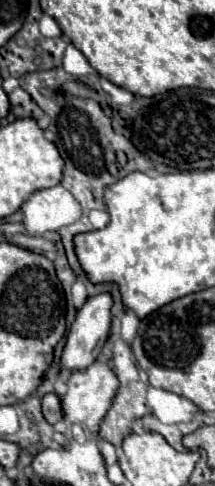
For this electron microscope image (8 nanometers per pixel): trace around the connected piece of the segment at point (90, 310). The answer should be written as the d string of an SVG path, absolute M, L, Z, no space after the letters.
M108 293L86 299L66 337L60 357L64 371L84 371L96 361L110 333L110 307L112 297Z

